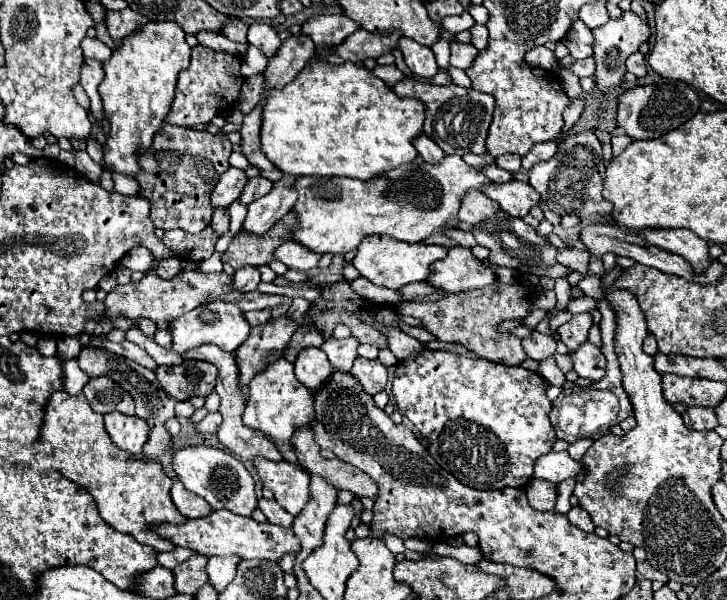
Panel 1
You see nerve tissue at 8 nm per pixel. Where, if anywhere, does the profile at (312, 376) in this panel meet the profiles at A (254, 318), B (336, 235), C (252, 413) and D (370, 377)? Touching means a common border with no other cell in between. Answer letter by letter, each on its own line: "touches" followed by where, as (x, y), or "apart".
A: apart
B: apart
C: touches (300, 380)
D: apart

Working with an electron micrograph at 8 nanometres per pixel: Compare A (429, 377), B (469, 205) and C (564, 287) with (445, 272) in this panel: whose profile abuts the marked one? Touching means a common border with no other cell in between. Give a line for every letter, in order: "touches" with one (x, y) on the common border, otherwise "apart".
A: apart
B: apart
C: apart

